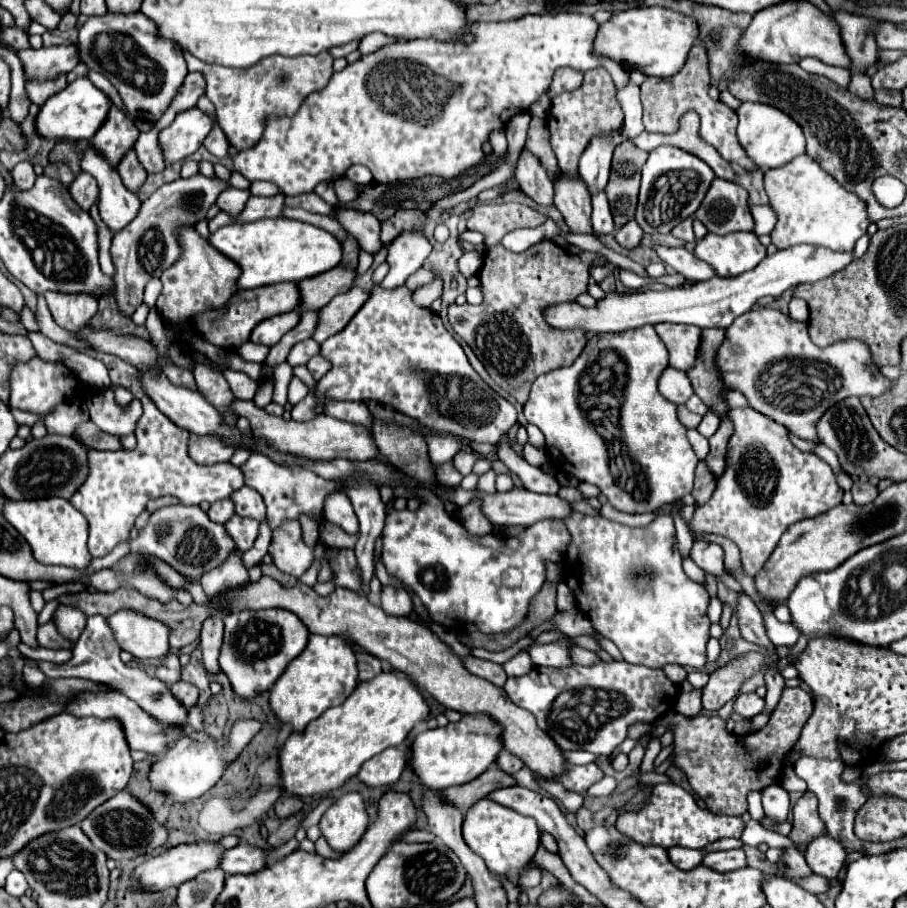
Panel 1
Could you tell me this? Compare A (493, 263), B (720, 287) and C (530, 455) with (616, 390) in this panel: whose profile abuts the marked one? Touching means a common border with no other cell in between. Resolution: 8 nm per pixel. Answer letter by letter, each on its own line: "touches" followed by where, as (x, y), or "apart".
A: touches (553, 370)
B: touches (625, 330)
C: touches (546, 453)

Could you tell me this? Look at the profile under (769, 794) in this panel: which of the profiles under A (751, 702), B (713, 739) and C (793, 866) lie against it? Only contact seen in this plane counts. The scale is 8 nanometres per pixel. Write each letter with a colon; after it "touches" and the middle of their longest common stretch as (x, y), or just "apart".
A: apart
B: touches (769, 786)
C: apart

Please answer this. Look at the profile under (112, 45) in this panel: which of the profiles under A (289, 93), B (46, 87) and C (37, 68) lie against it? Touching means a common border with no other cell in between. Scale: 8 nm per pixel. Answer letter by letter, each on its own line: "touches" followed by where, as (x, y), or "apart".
A: touches (185, 62)
B: apart
C: touches (77, 52)

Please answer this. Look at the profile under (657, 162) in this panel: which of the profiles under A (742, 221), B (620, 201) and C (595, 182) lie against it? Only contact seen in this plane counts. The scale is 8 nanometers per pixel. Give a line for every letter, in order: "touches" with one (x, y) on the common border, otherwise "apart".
A: touches (704, 196)
B: touches (639, 185)
C: apart

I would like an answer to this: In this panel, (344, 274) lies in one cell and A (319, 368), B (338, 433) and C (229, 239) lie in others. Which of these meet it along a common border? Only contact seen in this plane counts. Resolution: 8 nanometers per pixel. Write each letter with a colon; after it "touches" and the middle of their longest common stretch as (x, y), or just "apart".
A: apart
B: apart
C: touches (318, 273)

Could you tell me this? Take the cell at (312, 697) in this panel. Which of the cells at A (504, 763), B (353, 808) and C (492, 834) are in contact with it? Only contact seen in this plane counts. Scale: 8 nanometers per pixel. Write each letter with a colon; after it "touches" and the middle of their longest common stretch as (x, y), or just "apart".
A: apart
B: apart
C: apart

